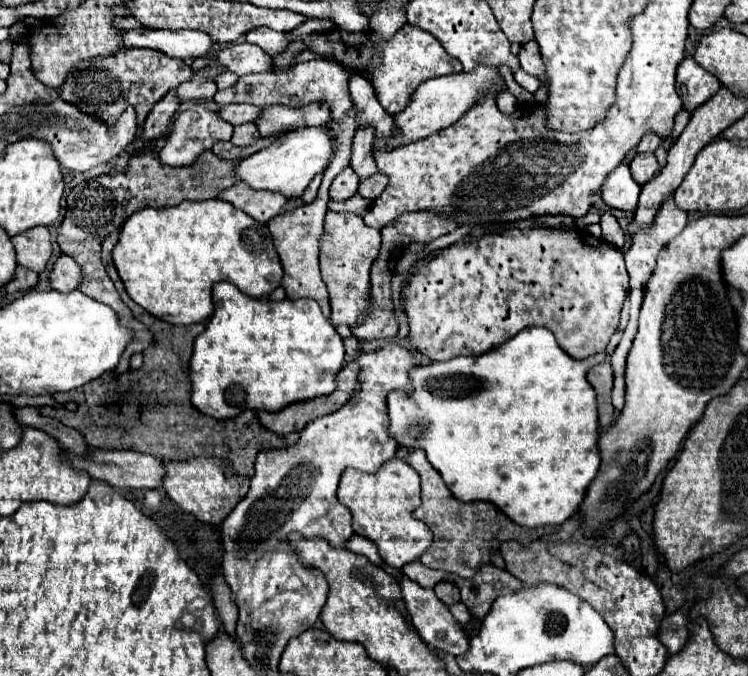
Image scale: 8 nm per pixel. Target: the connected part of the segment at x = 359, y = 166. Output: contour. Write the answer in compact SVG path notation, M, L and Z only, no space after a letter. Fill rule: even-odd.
M357 131L353 137L353 147L351 147L351 161L349 167L357 173L359 181L367 179L377 171L375 161L373 161L373 139L371 131Z

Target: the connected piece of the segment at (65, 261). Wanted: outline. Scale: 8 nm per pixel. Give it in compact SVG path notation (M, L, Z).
M61 255L55 261L55 267L51 271L51 287L63 293L69 293L79 289L81 283L83 283L83 271L77 265L77 261L73 257Z

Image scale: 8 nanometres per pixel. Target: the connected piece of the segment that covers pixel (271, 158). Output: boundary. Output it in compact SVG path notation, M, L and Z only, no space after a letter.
M329 125L299 127L287 131L285 135L277 137L269 147L243 159L237 165L237 177L241 181L247 181L255 189L279 191L283 195L289 195L289 199L299 197L305 191L305 187L311 183L311 179L327 169L331 157L335 155L335 141L337 139Z

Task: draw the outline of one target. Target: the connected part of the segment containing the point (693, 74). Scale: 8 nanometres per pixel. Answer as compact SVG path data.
M691 57L683 59L677 69L677 91L687 111L693 111L709 101L719 91L719 87L719 79L705 71L701 65L697 65Z

